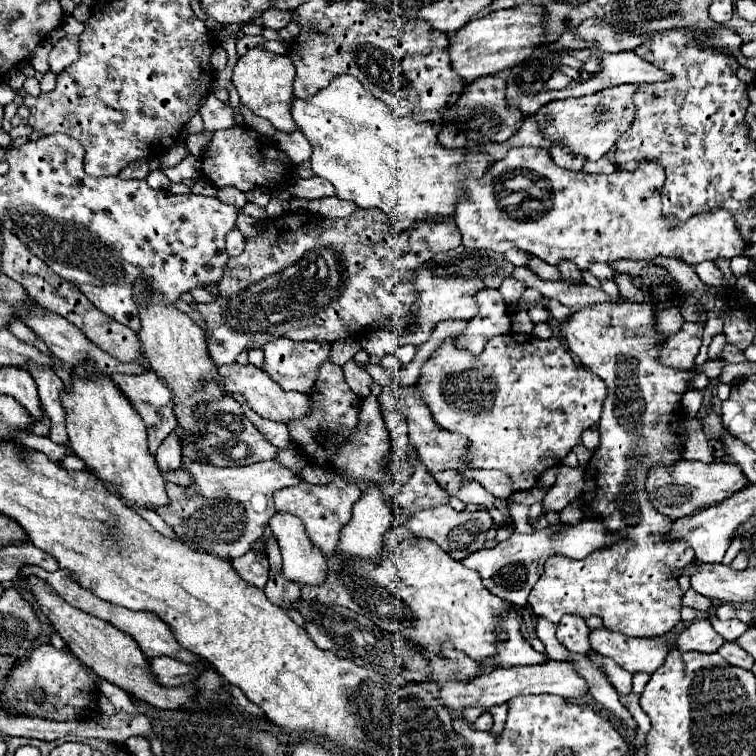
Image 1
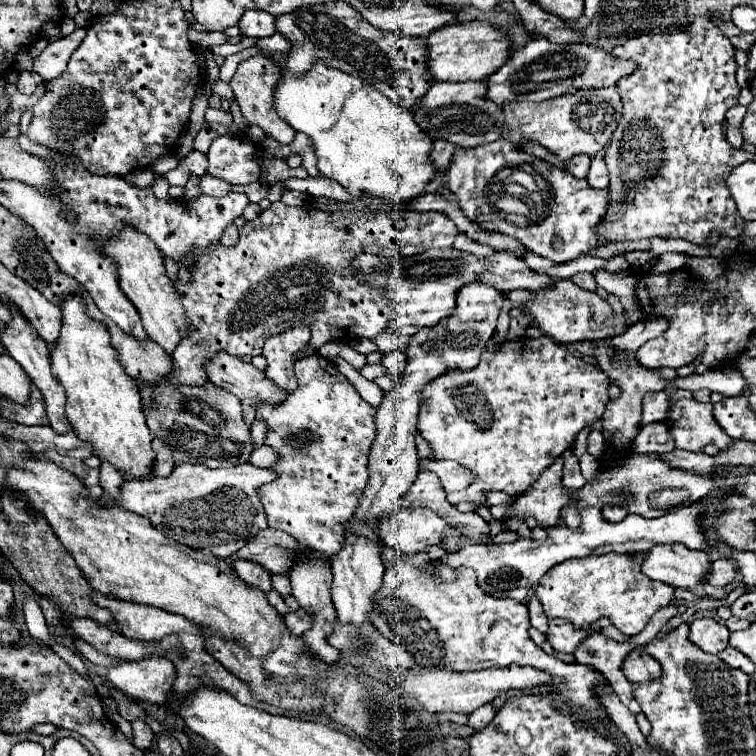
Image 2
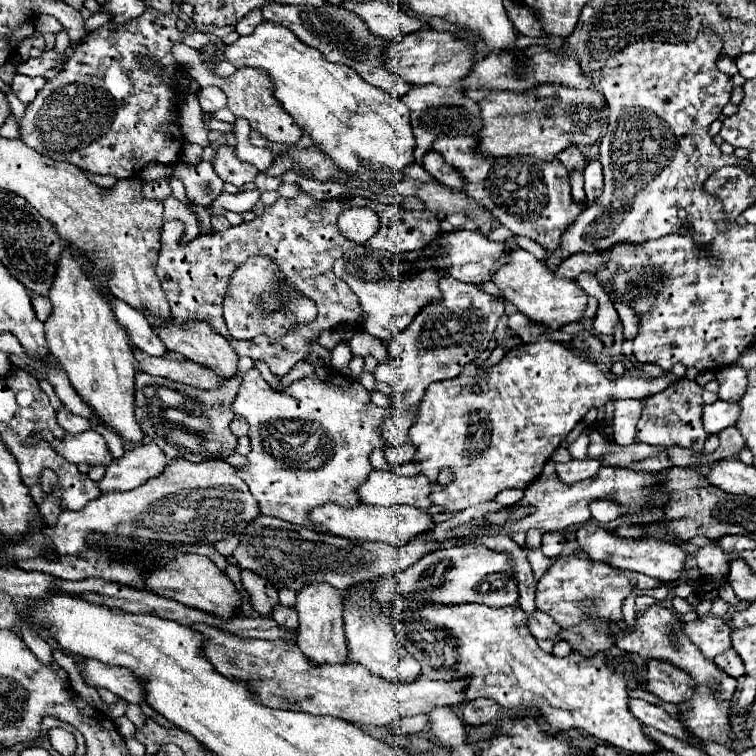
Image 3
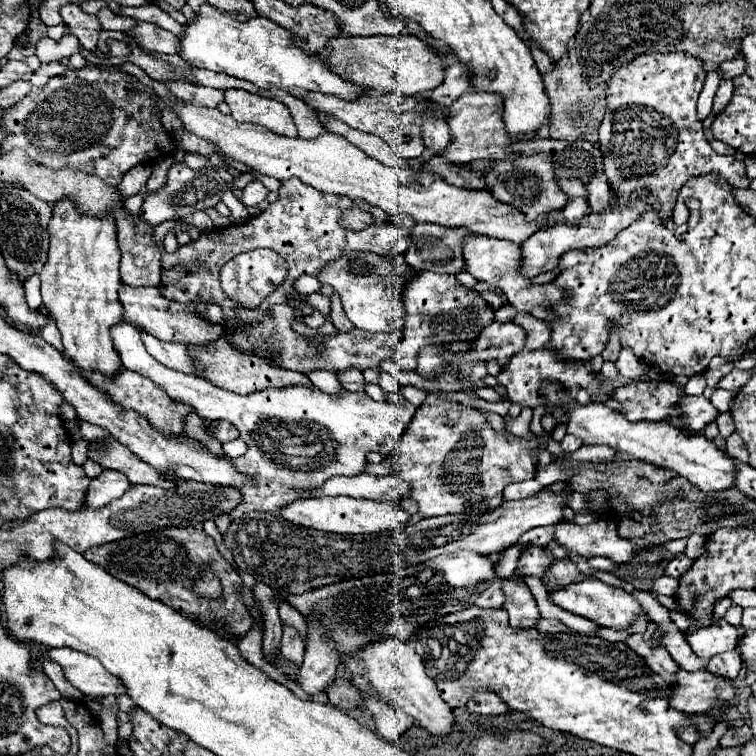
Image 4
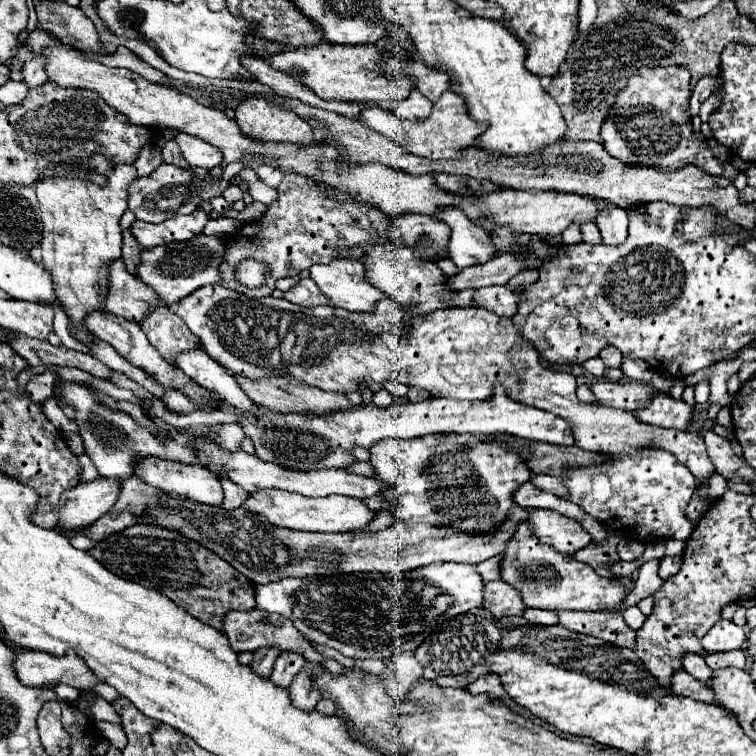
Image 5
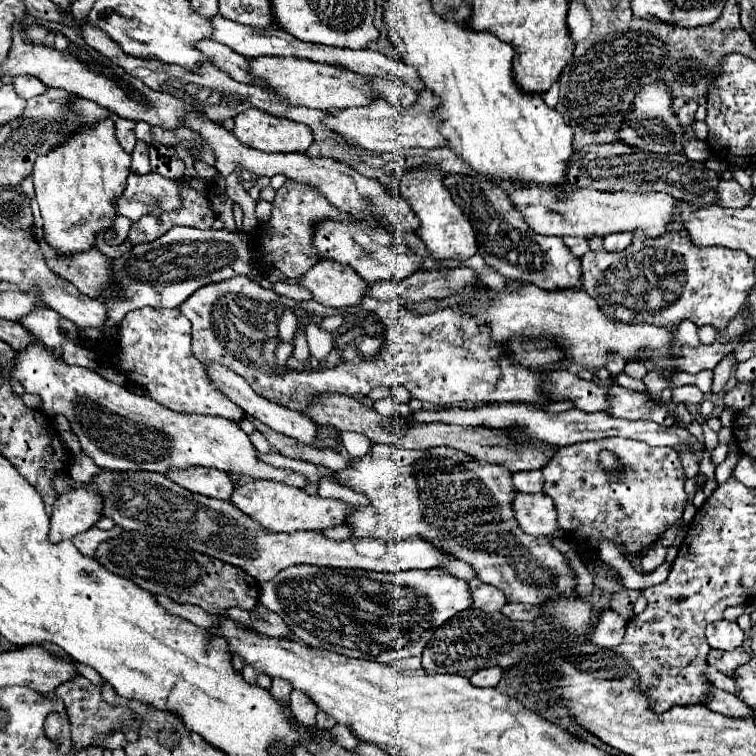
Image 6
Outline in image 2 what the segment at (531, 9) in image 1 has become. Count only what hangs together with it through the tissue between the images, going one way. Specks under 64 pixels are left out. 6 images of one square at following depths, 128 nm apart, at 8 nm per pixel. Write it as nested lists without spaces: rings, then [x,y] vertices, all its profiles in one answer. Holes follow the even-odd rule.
[[[488,22],[470,24],[446,24],[428,36],[428,74],[436,82],[468,82],[486,80],[488,74],[496,72],[510,54],[510,42],[502,30],[496,30]]]

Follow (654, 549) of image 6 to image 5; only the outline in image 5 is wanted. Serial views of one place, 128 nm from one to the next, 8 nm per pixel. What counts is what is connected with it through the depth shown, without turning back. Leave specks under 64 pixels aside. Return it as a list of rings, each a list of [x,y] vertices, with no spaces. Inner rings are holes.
[[[650,560],[650,562],[644,562],[640,566],[640,572],[638,572],[638,580],[634,582],[634,588],[626,594],[624,598],[624,606],[632,606],[632,604],[638,604],[642,598],[646,596],[652,596],[660,586],[662,586],[664,580],[660,580],[658,576],[658,560]],[[616,608],[616,612],[558,612],[560,624],[568,630],[590,634],[594,638],[600,638],[608,644],[616,644],[620,648],[634,648],[634,630],[624,622],[622,614],[624,614],[624,608]]]

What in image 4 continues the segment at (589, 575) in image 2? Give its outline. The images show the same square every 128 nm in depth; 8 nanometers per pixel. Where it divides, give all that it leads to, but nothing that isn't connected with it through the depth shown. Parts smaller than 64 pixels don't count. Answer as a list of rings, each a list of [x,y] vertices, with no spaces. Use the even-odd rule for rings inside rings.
[[[554,560],[554,564],[552,564],[552,568],[550,568],[550,576],[548,576],[548,580],[544,580],[546,582],[546,586],[548,588],[554,588],[556,584],[560,586],[566,586],[566,584],[570,584],[570,582],[578,582],[578,580],[582,580],[584,576],[582,576],[582,572],[576,568],[576,564],[572,562],[572,560]]]

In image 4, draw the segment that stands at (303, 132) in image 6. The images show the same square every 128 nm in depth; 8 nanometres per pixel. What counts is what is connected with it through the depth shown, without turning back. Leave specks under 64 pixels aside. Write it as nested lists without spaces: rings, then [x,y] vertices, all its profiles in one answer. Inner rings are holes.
[[[228,88],[224,100],[230,106],[236,122],[260,124],[260,126],[272,130],[274,134],[288,136],[288,138],[298,136],[298,130],[296,130],[290,110],[278,100],[250,94],[240,88]]]

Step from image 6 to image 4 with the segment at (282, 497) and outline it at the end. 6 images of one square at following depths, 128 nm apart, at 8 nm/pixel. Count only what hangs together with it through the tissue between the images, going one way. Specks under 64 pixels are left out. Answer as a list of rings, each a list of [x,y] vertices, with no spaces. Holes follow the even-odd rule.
[[[336,496],[336,498],[300,498],[292,504],[286,504],[284,508],[276,510],[274,514],[280,514],[280,518],[290,520],[300,526],[308,526],[322,532],[334,532],[334,534],[372,534],[372,532],[384,532],[384,530],[402,530],[406,526],[406,520],[410,518],[396,502],[374,502],[374,500],[356,500],[350,496]]]

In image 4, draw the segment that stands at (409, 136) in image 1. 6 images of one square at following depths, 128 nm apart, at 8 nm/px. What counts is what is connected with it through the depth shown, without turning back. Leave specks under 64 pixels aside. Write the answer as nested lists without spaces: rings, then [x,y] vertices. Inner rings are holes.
[[[202,4],[196,18],[184,24],[184,32],[178,36],[178,40],[178,56],[188,66],[244,78],[264,90],[280,88],[296,96],[302,96],[306,90],[318,90],[346,100],[354,100],[362,94],[362,88],[342,80],[334,72],[328,72],[326,64],[322,64],[316,56],[308,56],[304,50],[296,48],[292,44],[292,34],[264,16],[252,16],[240,22],[236,14],[220,12],[212,4]]]

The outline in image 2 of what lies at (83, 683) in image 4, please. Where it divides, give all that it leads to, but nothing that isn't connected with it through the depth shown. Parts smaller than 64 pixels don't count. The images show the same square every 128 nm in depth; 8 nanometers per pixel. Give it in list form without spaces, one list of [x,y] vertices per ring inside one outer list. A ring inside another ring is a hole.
[[[168,658],[120,662],[108,668],[106,680],[132,700],[164,704],[166,692],[176,680],[176,668]]]

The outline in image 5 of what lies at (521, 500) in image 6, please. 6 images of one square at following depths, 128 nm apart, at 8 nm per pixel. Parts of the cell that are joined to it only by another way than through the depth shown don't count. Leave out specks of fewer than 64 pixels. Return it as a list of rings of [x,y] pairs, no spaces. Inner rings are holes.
[[[528,508],[528,524],[534,536],[564,554],[574,554],[592,542],[580,522],[556,514],[556,510],[550,508]]]

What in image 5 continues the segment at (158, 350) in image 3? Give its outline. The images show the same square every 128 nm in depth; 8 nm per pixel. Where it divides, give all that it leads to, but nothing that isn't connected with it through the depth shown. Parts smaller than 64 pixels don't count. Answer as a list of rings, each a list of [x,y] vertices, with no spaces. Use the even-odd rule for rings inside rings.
[[[204,350],[182,352],[176,358],[176,366],[182,372],[186,372],[186,376],[196,380],[202,388],[214,392],[224,404],[230,404],[238,410],[260,416],[262,406],[256,406],[256,402],[252,398],[244,396],[244,390],[240,388],[236,378],[226,368],[222,368],[216,360],[206,356]]]

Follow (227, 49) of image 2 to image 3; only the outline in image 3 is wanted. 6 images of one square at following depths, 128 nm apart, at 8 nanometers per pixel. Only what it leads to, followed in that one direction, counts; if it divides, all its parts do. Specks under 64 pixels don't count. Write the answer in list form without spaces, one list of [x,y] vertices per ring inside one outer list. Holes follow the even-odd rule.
[[[182,32],[182,42],[188,44],[188,46],[192,46],[192,48],[196,48],[196,50],[200,50],[200,48],[204,48],[206,42],[210,42],[210,40],[208,40],[208,36],[202,34],[202,32],[196,32],[196,34],[186,34],[186,32]]]

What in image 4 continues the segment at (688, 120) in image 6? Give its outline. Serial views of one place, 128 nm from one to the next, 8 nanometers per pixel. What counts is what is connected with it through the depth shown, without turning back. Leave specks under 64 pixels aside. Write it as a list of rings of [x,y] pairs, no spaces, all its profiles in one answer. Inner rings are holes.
[[[734,58],[730,62],[724,62],[722,66],[716,68],[716,72],[720,74],[720,80],[728,80],[728,78],[734,78],[734,76],[740,76],[744,72],[744,60],[742,58]]]

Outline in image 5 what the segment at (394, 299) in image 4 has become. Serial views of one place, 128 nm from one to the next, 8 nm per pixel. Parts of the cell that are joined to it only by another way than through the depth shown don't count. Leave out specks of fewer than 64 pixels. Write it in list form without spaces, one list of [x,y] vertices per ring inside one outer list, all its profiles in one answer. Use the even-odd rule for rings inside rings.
[[[352,258],[314,264],[310,278],[334,306],[350,312],[370,312],[376,302],[384,298],[384,292],[364,280],[364,266]]]

